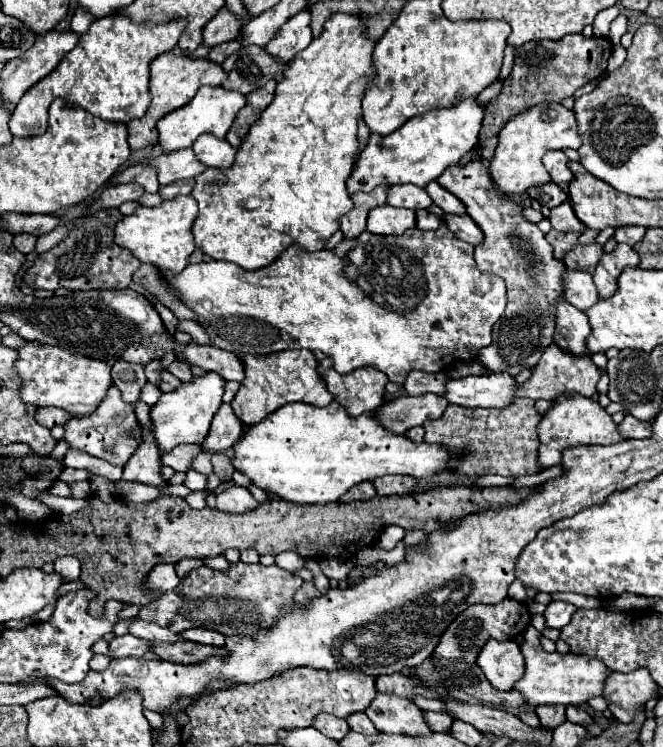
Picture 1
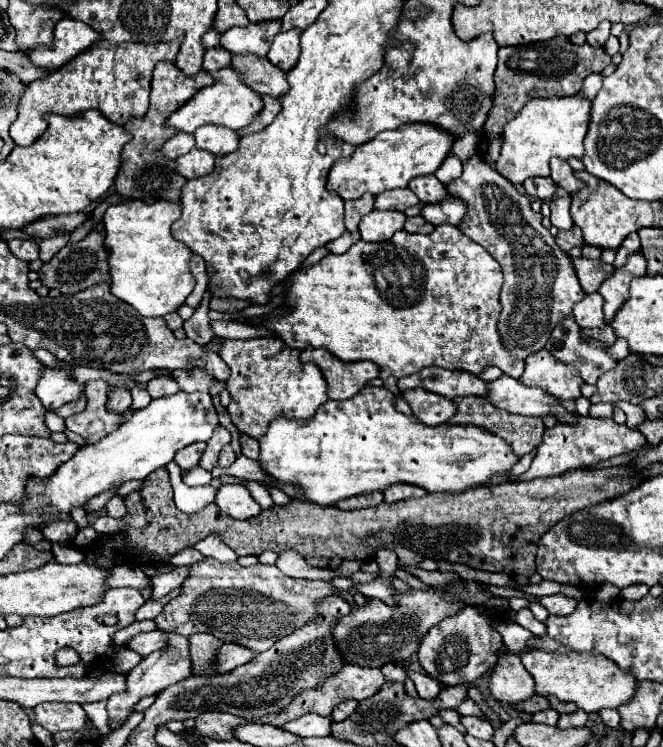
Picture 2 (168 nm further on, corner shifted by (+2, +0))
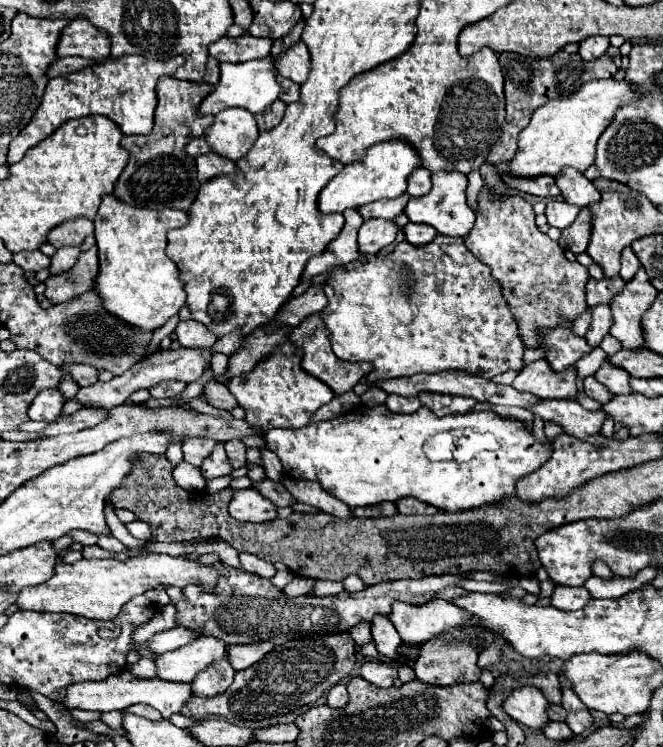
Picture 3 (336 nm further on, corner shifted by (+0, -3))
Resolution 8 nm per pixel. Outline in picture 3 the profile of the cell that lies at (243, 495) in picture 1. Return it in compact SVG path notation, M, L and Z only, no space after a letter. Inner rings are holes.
M254 488L234 490L228 512L240 522L268 522L276 518L276 506Z

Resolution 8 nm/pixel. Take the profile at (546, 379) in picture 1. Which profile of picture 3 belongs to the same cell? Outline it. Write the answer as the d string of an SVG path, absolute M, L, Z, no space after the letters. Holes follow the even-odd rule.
M546 360L526 364L512 386L538 398L576 398L576 368L554 372Z

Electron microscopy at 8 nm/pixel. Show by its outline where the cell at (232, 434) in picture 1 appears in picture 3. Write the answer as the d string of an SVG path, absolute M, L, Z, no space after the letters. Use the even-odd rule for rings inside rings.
M216 442L214 450L204 460L200 470L202 470L202 476L206 480L216 478L216 476L228 476L232 472L232 466L228 464L228 458L226 458L226 452L224 452L224 442Z

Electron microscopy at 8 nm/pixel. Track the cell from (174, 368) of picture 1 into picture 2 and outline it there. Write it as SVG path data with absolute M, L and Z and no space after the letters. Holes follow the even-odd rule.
M178 369L178 371L172 371L174 379L180 383L182 391L186 393L194 393L194 391L208 391L214 377L202 369L190 369L190 371L184 371L184 369Z

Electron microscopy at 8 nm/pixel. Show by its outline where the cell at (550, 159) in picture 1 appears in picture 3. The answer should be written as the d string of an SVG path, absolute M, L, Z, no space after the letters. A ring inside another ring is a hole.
M564 168L556 176L556 184L562 192L562 198L578 208L586 208L600 200L600 192L592 186L592 182L574 168Z

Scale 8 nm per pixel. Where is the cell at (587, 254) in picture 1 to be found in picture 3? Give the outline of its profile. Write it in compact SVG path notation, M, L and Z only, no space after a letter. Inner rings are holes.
M620 276L614 278L602 278L602 280L594 280L590 278L586 284L586 302L588 306L596 306L596 304L610 304L612 296L618 294L624 286L624 280Z

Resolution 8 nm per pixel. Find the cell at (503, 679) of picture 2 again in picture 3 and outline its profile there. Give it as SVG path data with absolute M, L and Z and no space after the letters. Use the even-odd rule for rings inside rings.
M536 686L516 688L504 700L506 714L516 722L526 724L528 728L534 728L534 730L540 730L548 722L546 708L548 708L548 700Z

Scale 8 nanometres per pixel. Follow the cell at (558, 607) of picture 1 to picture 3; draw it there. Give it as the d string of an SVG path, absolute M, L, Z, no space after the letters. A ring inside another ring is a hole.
M556 586L552 596L550 596L550 604L558 610L580 610L588 604L590 594L586 588L570 588L570 586Z

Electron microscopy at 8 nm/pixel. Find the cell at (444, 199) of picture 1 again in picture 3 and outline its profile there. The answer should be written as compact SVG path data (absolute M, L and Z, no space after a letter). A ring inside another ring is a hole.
M416 168L410 178L408 178L408 194L410 196L426 196L432 188L432 180L430 180L430 172L426 172L426 168Z

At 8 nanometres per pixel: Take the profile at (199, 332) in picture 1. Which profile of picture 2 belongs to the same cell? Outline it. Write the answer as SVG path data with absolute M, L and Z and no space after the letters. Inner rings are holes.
M278 337L222 341L220 357L230 367L226 387L232 395L232 401L226 409L232 417L232 423L244 435L260 439L268 431L268 425L282 415L288 419L312 419L316 409L328 401L328 389L320 369L314 363L302 363L298 355L298 349L290 349Z

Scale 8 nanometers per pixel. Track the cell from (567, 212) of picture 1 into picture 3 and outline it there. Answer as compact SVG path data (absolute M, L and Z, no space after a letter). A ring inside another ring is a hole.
M550 200L546 204L546 218L548 218L548 224L554 226L554 228L560 228L564 230L566 226L570 226L576 216L578 216L580 208L574 206L574 204L568 204L566 200Z

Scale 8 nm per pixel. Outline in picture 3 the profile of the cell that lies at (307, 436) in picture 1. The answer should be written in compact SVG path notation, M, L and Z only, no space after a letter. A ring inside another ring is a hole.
M362 404L344 416L328 422L312 422L298 430L272 428L264 438L266 448L280 458L288 476L320 482L328 494L342 500L350 508L372 506L384 500L396 502L404 496L414 496L450 512L478 508L514 496L516 480L538 470L552 452L550 442L538 442L526 432L522 422L500 418L492 410L438 418L424 406L412 414L394 414L384 404L372 408Z

